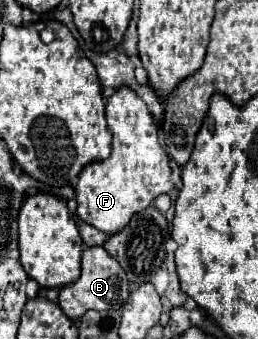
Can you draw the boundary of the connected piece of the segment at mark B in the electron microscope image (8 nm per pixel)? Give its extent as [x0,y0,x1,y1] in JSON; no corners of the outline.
[59,246,129,320]

